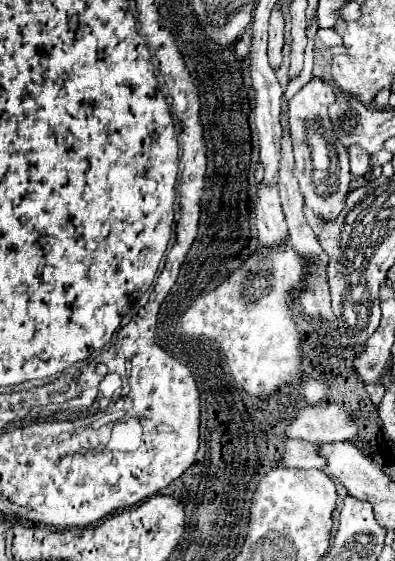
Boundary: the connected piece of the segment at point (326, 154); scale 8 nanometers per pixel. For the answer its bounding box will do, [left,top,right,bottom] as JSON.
[290,81,350,219]

